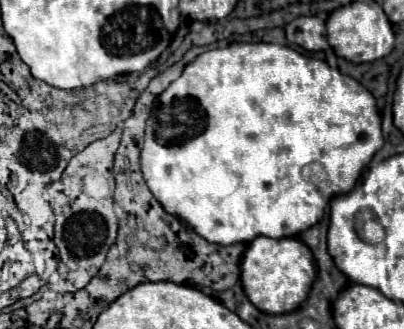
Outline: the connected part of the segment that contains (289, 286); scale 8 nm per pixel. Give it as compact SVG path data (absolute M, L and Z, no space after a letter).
M258 237L248 243L242 259L242 287L246 297L266 313L290 313L302 305L314 283L316 267L312 251L298 239Z

